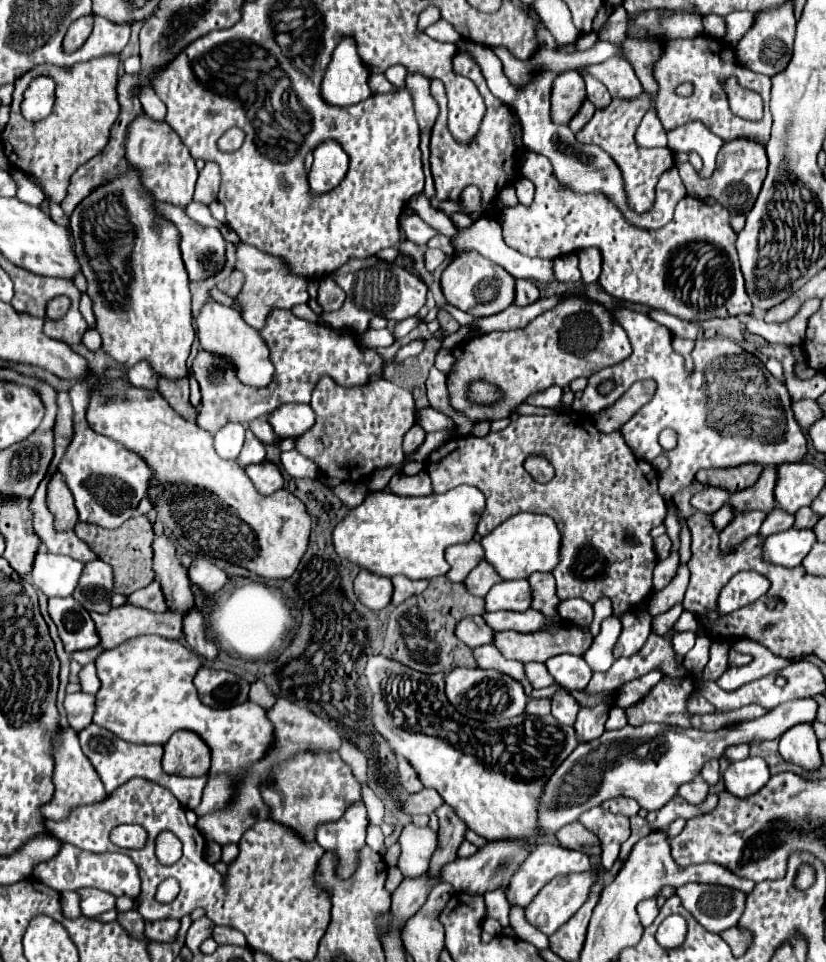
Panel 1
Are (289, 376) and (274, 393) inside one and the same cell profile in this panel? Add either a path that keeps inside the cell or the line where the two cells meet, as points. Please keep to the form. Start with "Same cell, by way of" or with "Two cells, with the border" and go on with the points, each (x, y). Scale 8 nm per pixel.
Same cell, by way of (284, 385)

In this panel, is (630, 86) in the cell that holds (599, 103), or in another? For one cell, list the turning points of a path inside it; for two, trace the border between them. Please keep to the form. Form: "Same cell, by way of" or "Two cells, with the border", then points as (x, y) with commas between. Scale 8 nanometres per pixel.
Two cells, with the border (584, 74), (589, 74), (589, 76), (603, 83), (608, 88), (613, 100)

